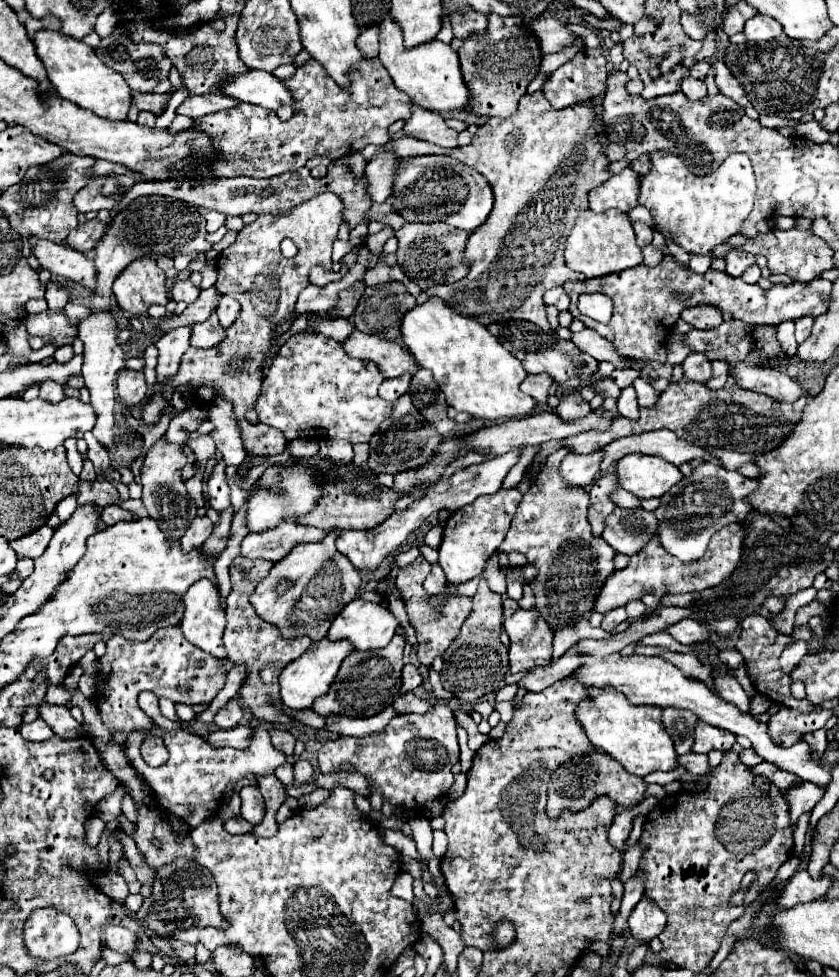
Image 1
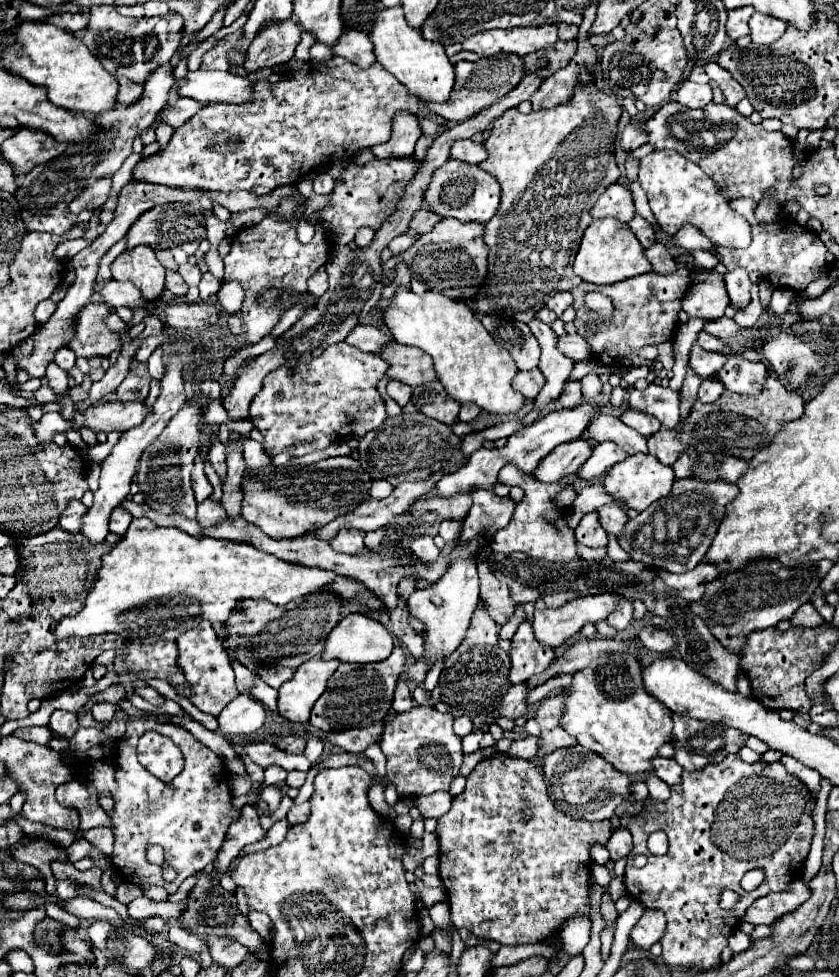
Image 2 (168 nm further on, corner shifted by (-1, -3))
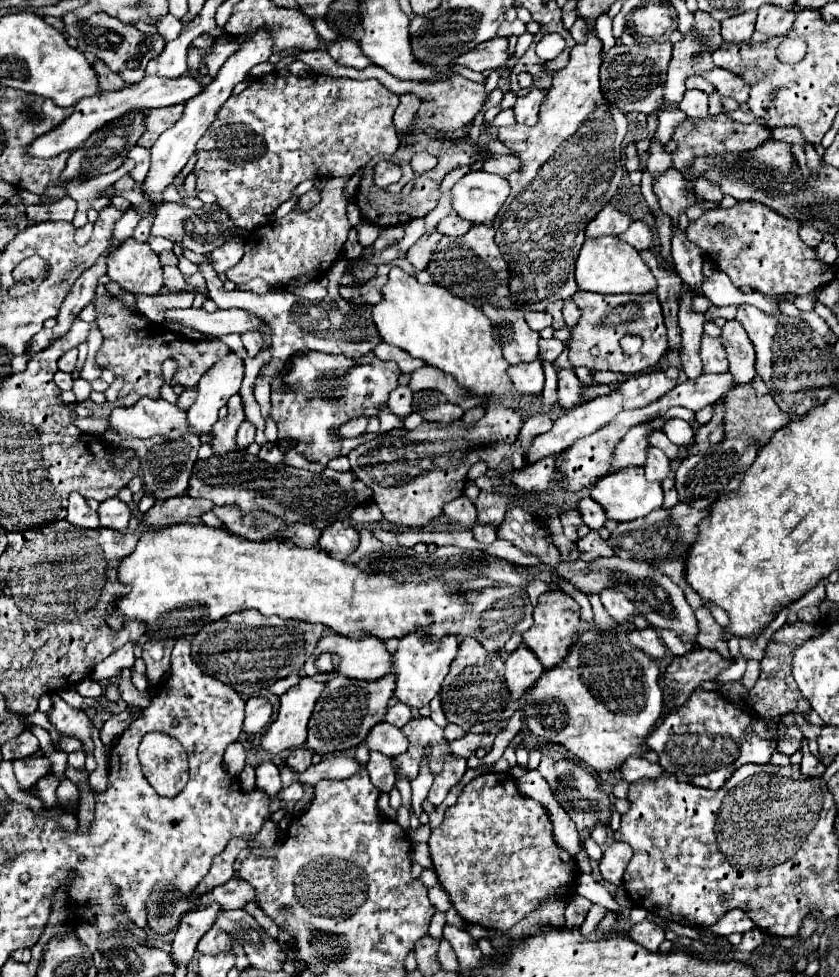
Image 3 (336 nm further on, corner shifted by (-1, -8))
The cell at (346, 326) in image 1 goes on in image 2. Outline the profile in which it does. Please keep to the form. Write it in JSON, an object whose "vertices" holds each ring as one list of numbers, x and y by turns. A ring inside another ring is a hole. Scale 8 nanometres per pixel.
{"vertices":[[357,325,349,337,347,343,361,349,361,351,369,351,369,353,381,353,383,345,391,343,391,337,387,337,381,329,373,327,373,325]]}

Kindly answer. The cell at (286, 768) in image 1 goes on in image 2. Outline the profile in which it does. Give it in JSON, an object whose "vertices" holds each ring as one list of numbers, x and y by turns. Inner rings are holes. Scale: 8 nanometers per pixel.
{"vertices":[[267,767,265,769,265,785,281,785,287,777,287,771,285,769,279,769,279,767]]}

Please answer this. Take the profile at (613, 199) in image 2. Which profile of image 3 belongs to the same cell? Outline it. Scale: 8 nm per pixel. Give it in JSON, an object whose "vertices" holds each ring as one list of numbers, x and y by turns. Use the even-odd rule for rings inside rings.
{"vertices":[[607,204,589,224,587,224,587,238,593,238,593,236,619,236,623,234,629,224,633,220,625,214,621,214,613,204]]}

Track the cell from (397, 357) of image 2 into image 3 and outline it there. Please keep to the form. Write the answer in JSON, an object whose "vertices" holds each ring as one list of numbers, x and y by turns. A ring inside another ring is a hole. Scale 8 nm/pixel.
{"vertices":[[421,366,415,372,411,372,409,388,413,392,417,392,417,390,439,390,447,396,449,402,459,404,463,410,469,410,471,406,485,402,483,398,471,398,469,394,463,394,463,390,459,390,455,378,451,378,451,374,445,374,443,370,435,368,435,366]]}

